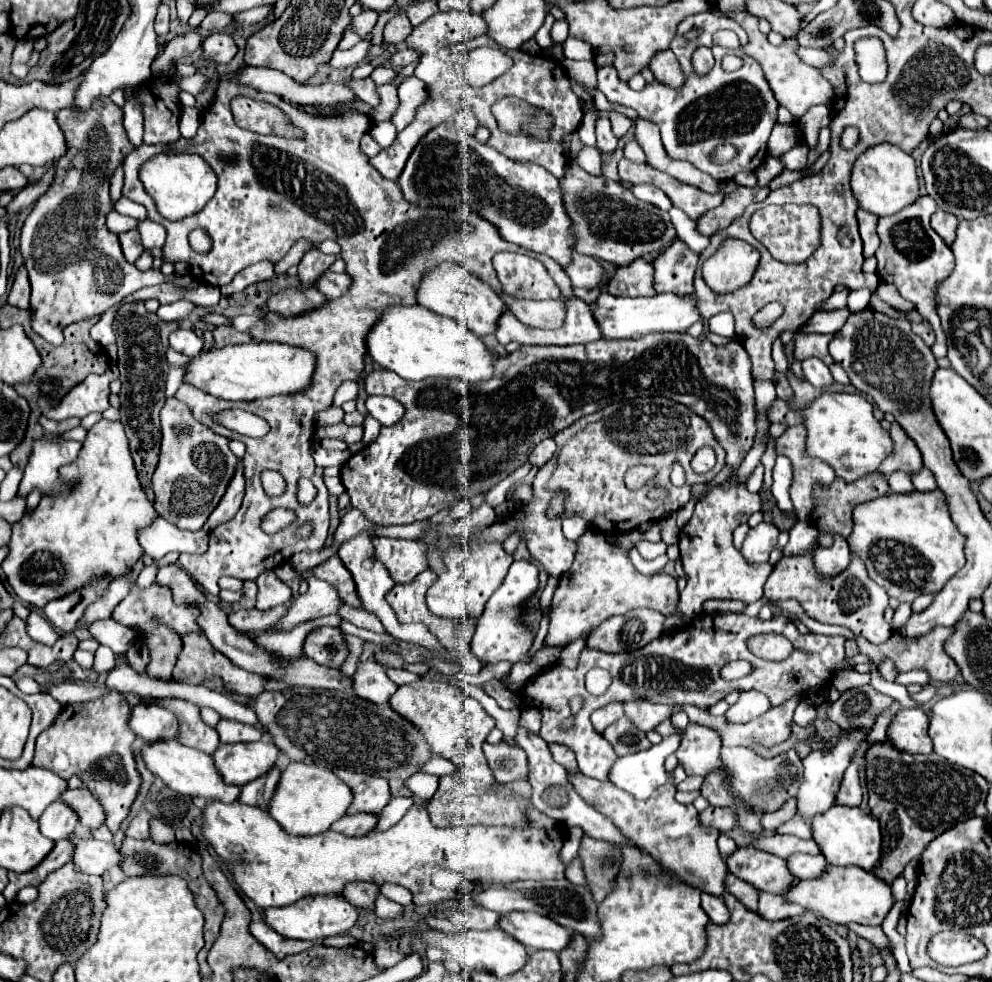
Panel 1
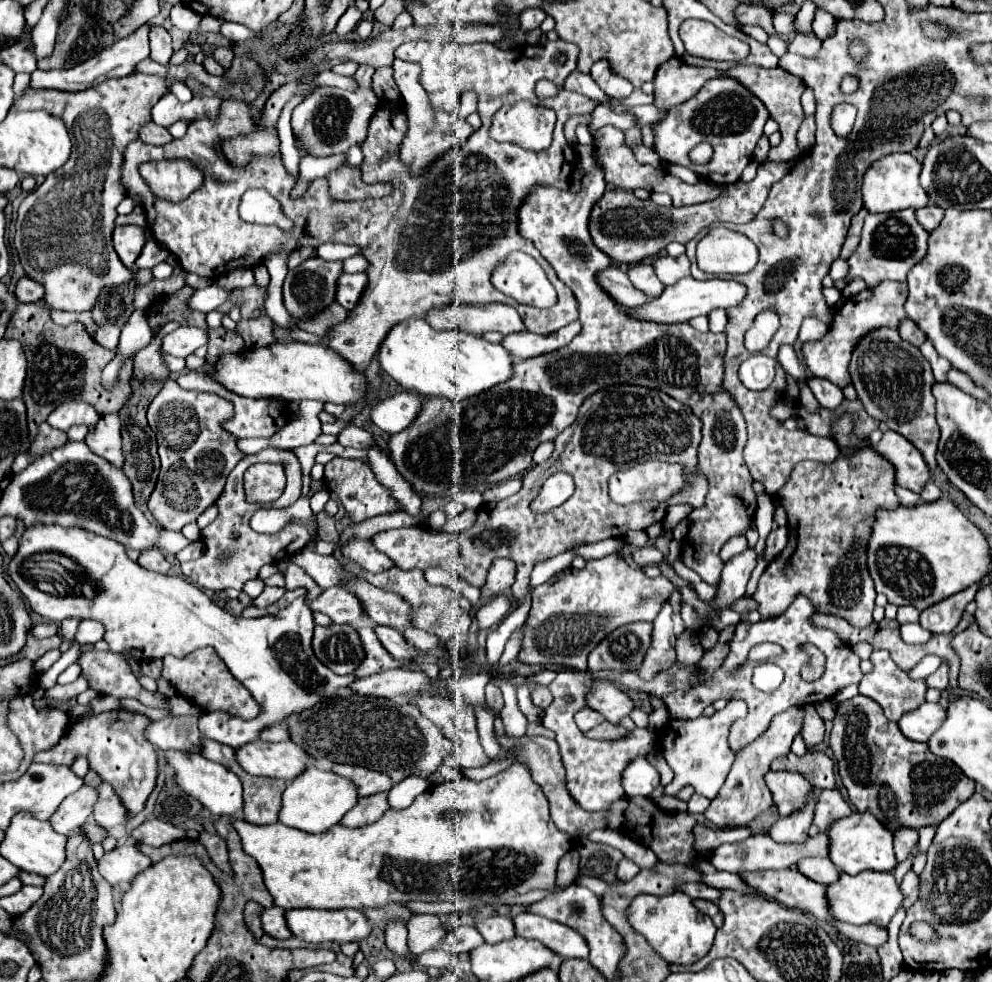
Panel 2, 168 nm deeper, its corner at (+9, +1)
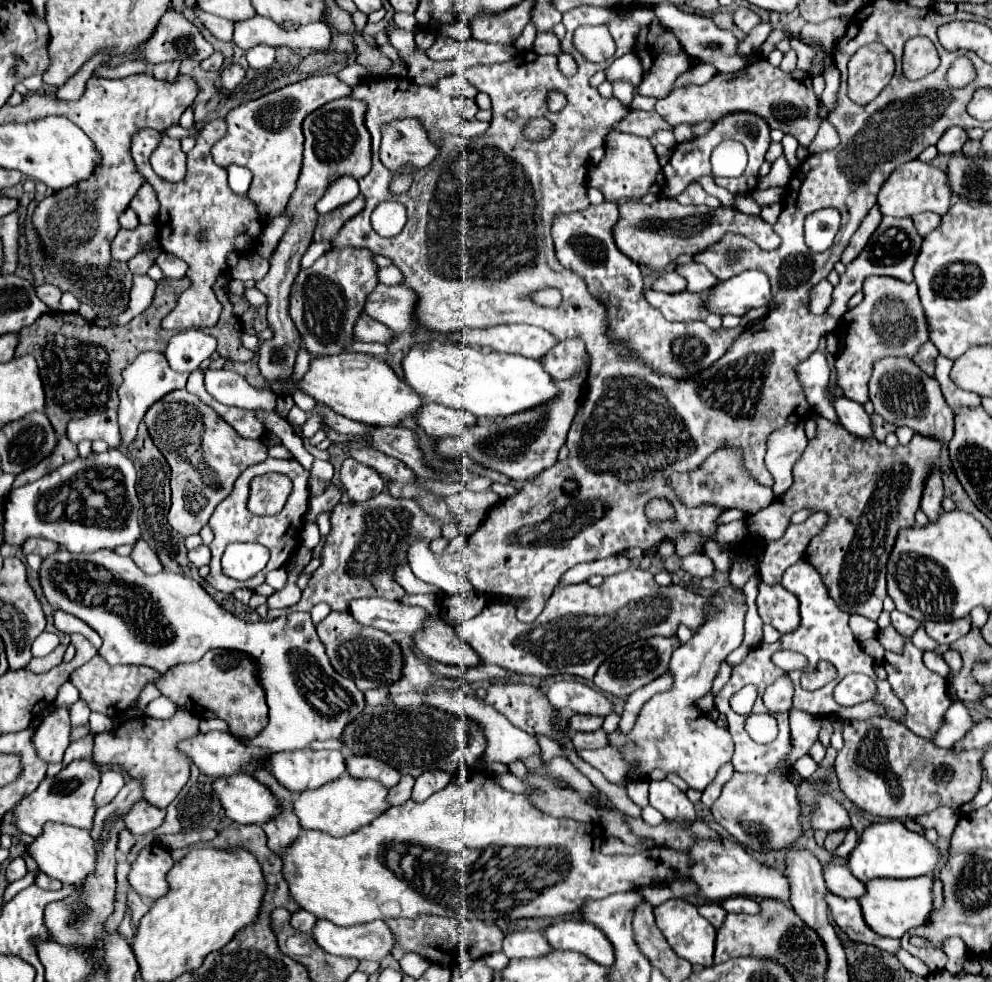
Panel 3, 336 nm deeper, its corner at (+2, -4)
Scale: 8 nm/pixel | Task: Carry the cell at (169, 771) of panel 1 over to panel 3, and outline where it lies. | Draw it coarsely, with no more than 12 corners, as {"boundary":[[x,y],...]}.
{"boundary":[[252,776],[212,782],[226,816],[264,824],[278,812]]}

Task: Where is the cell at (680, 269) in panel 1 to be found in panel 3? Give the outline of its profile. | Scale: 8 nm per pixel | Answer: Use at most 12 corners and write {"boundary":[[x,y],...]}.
{"boundary":[[698,262],[674,268],[688,292],[706,292],[718,280]]}

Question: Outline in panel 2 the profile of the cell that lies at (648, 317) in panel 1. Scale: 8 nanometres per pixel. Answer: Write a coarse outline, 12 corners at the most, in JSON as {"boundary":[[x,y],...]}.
{"boundary":[[685,277],[643,307],[657,323],[683,323],[737,307],[747,289],[733,279]]}

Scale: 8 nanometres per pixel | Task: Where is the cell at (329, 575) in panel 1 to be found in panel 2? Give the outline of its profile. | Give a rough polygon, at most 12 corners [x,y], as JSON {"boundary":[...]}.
{"boundary":[[363,579],[347,589],[367,603],[367,617],[399,631],[411,627],[401,595]]}

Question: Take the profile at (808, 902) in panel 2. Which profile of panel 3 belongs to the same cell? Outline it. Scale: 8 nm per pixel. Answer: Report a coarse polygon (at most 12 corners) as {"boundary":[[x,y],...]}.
{"boundary":[[826,894],[836,926],[852,942],[896,952],[900,940],[864,924],[858,900]]}

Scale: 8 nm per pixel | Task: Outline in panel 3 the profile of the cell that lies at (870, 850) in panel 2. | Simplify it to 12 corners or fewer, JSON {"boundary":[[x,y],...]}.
{"boundary":[[898,820],[864,828],[850,852],[860,880],[914,878],[938,846]]}

